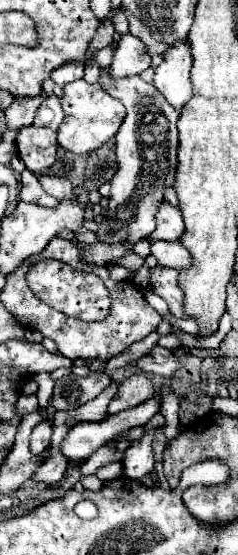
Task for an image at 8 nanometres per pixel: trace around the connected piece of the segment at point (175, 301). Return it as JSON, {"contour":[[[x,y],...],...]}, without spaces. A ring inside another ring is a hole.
{"contour":[[[154,267],[150,271],[150,287],[154,287],[154,291],[168,303],[170,313],[178,319],[188,319],[188,315],[184,313],[184,291],[178,285],[178,271],[170,271],[164,267]]]}

